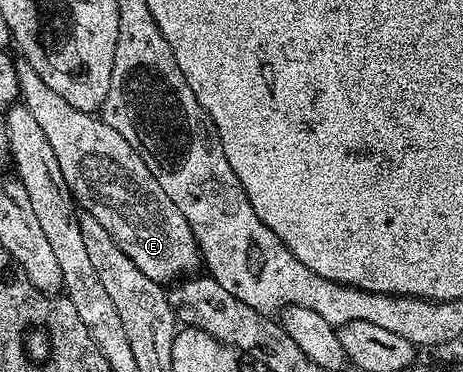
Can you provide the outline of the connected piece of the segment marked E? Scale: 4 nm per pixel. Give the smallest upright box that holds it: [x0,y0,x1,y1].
[16,59,202,286]

